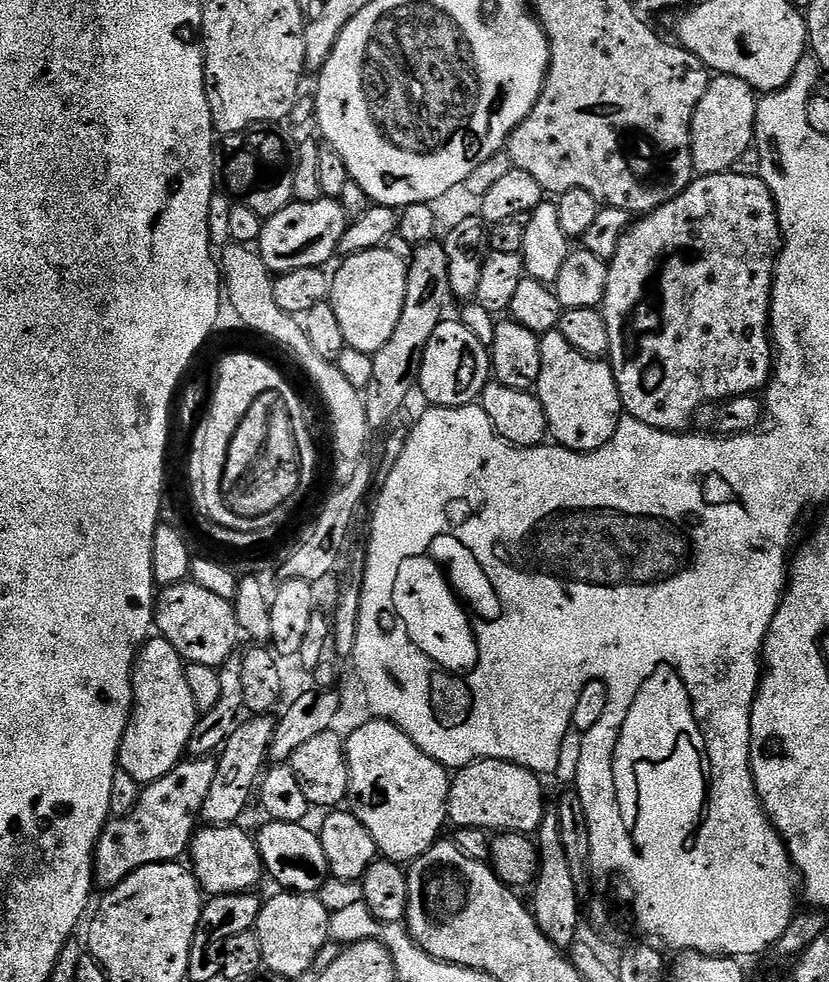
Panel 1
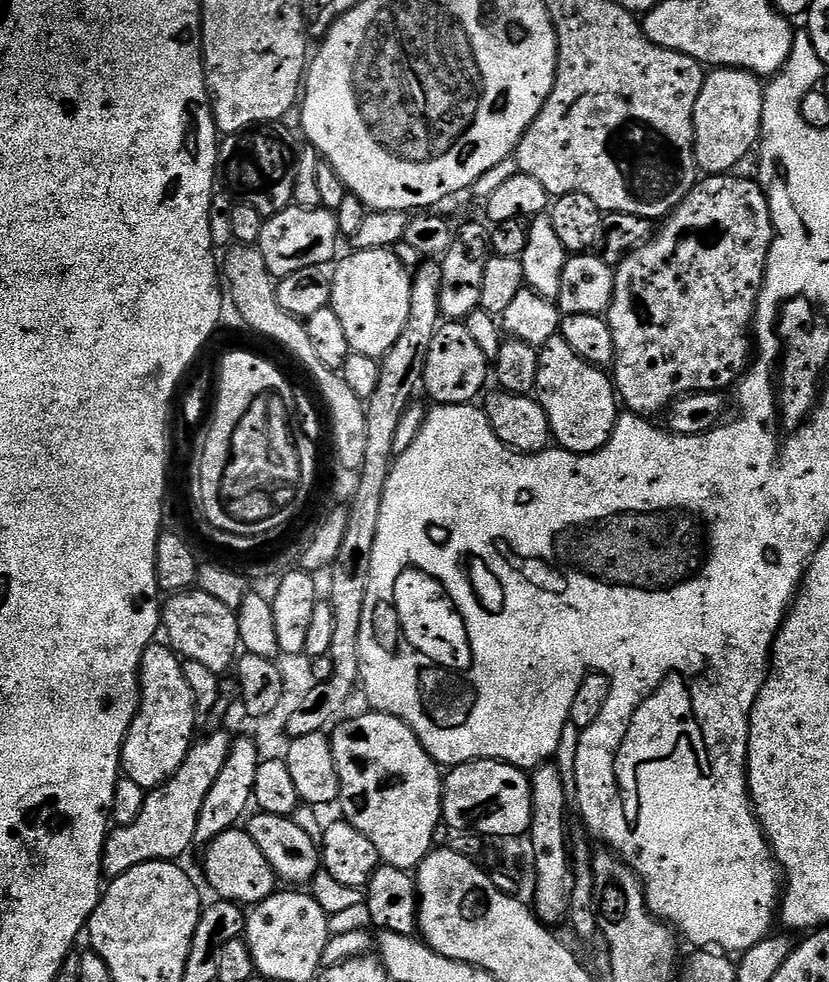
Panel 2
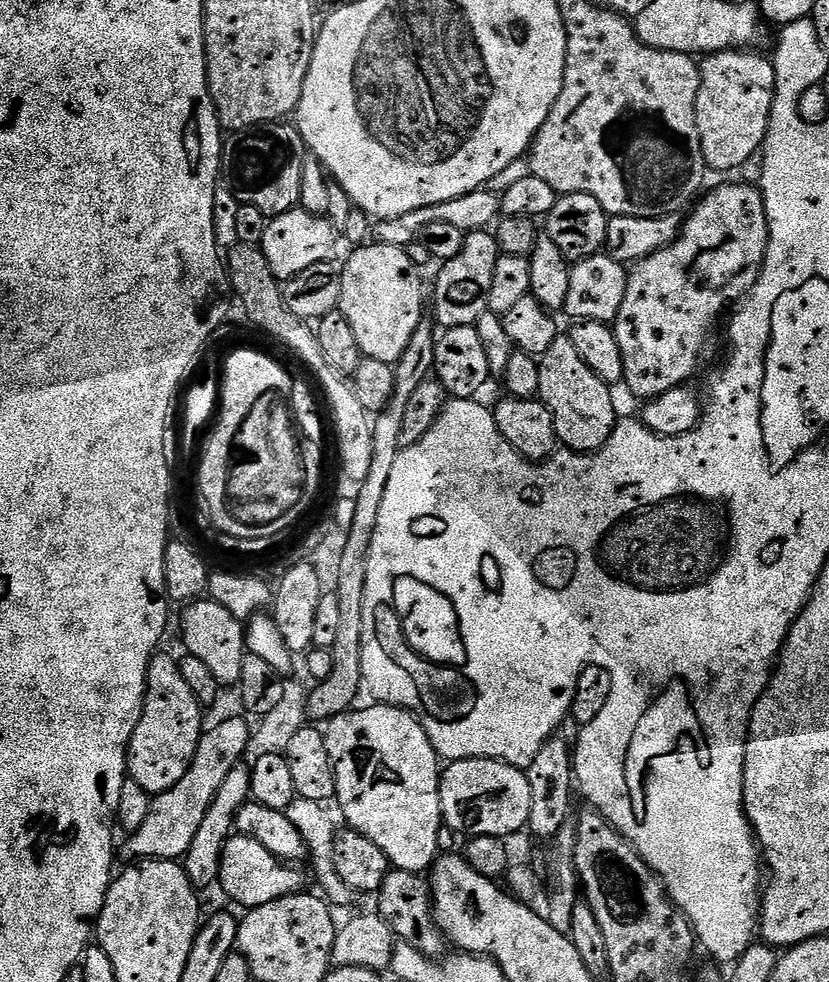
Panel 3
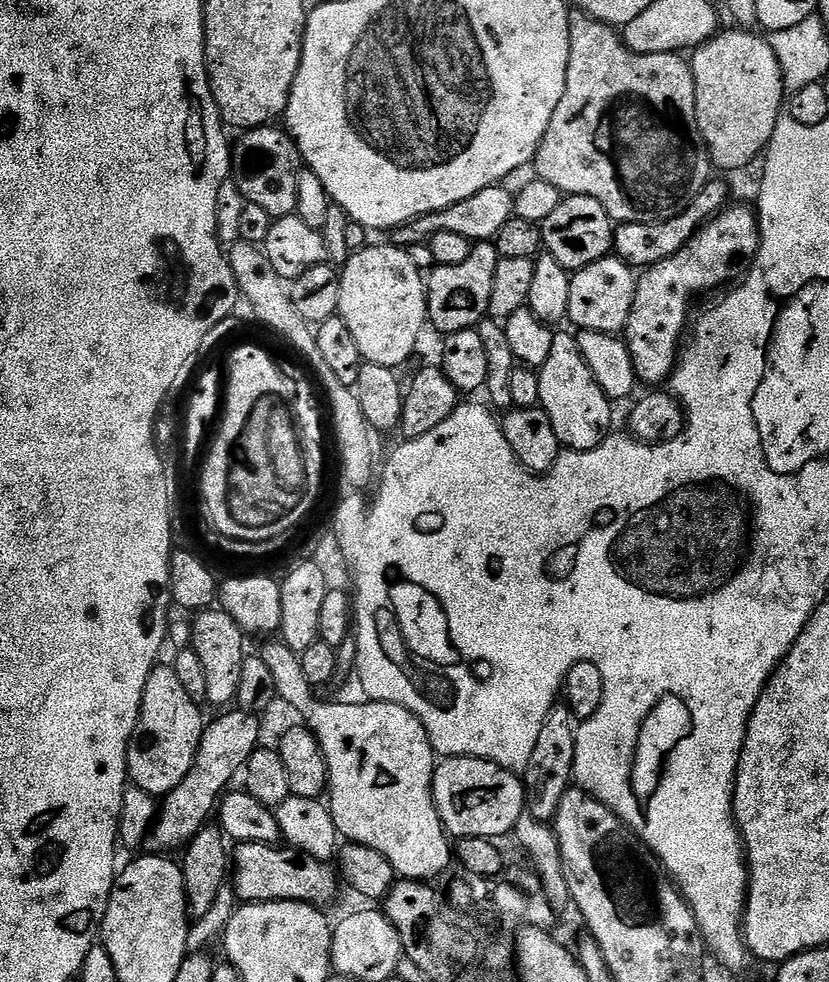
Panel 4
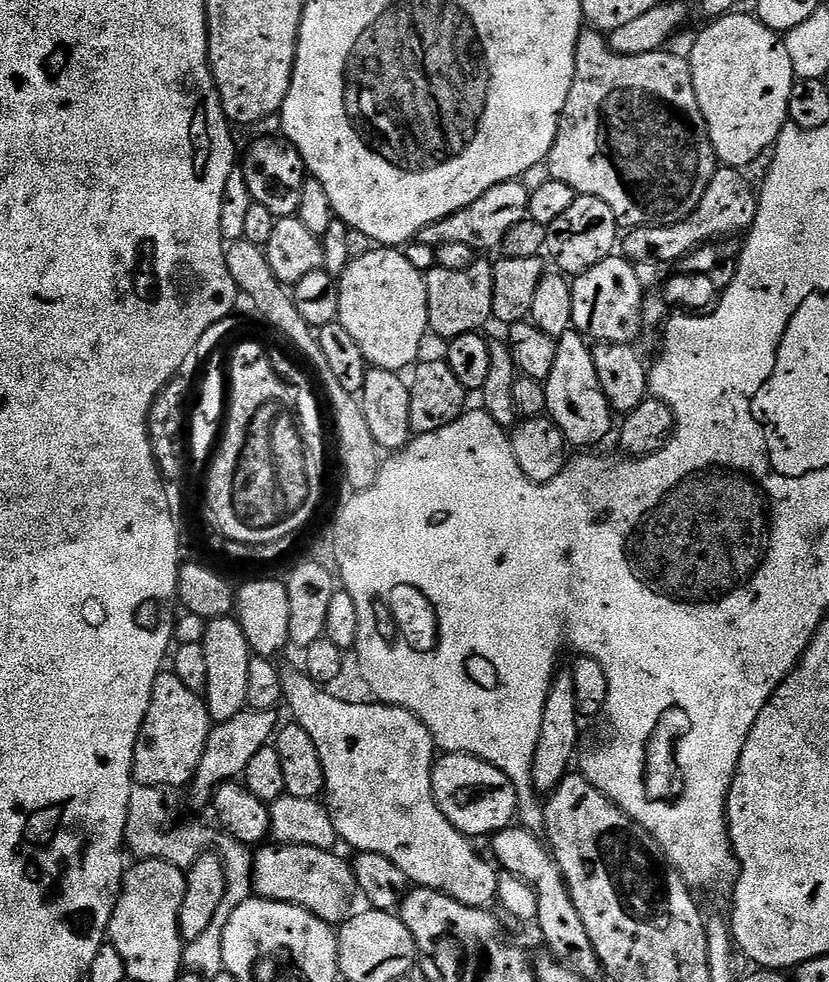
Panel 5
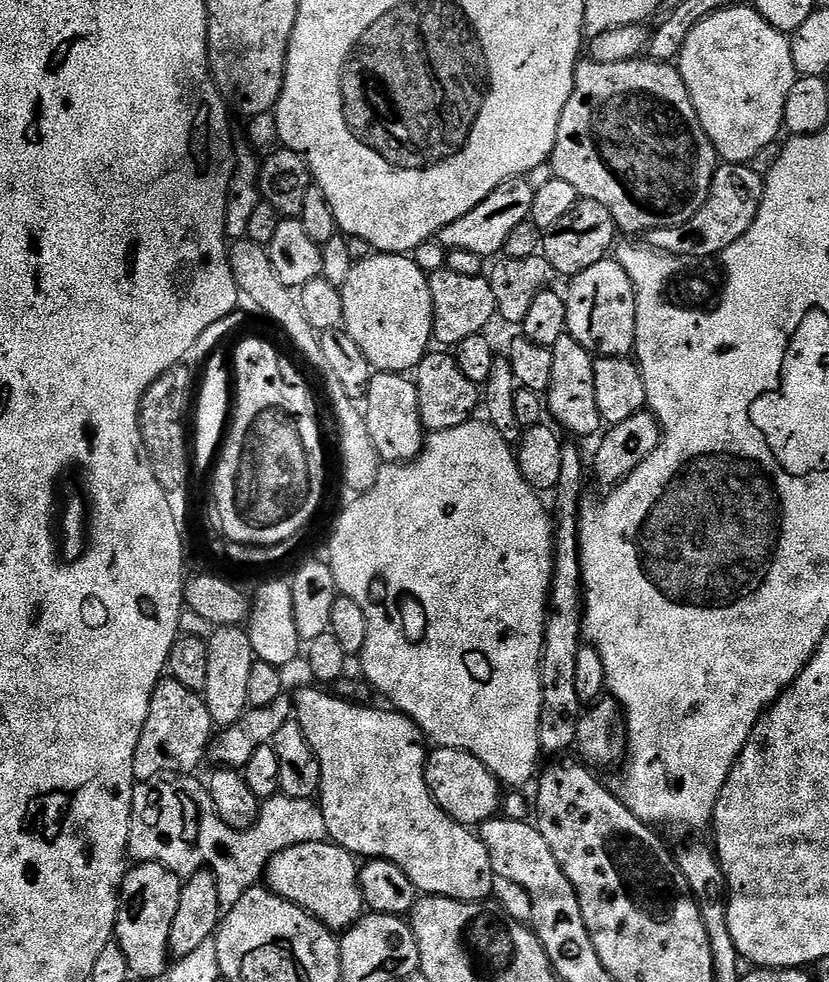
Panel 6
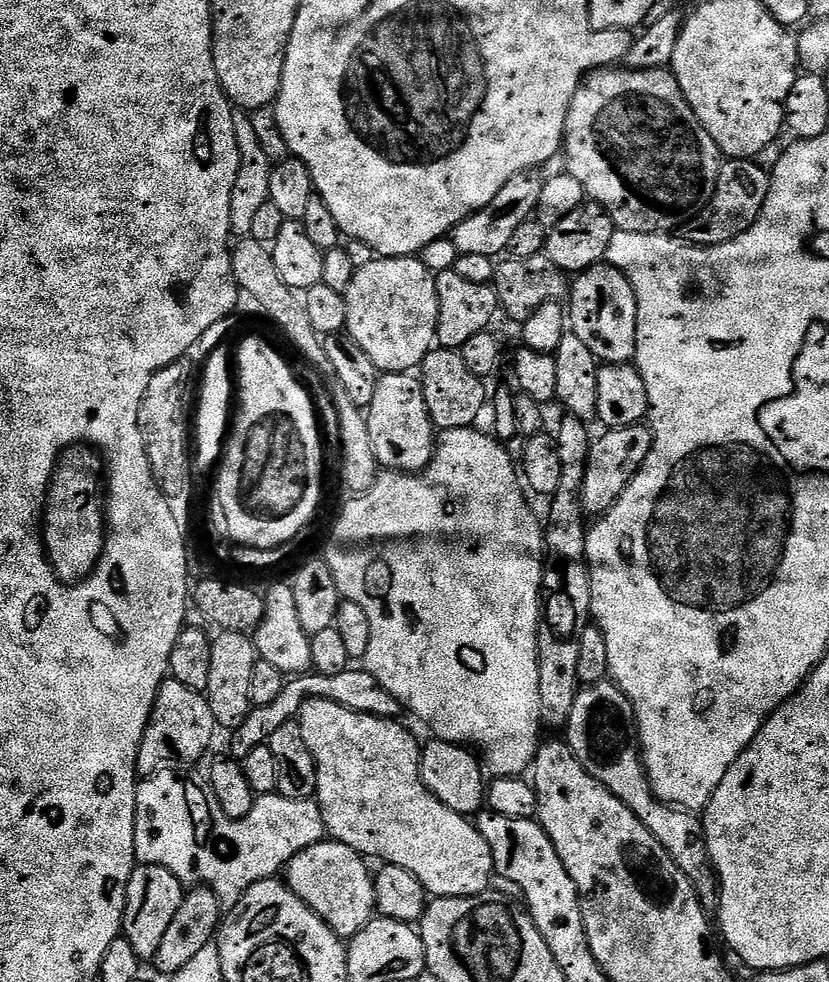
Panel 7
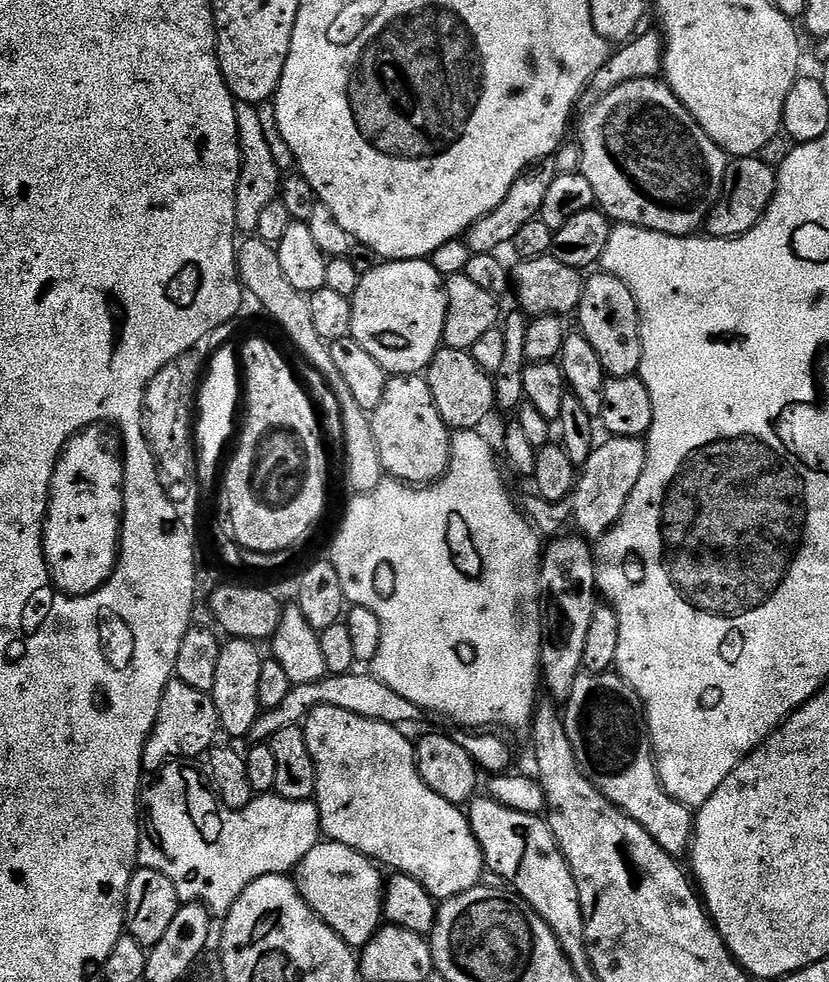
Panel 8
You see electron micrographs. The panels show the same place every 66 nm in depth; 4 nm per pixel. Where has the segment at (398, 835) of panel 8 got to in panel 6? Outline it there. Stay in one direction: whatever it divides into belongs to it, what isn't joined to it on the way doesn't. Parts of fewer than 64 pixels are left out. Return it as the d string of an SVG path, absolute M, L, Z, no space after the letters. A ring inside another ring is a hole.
M316 686L311 687L302 689L298 694L295 693L294 718L302 726L302 730L306 734L306 742L310 742L310 746L314 750L314 754L318 758L320 769L322 770L318 803L322 810L322 818L326 818L328 840L333 844L337 844L339 848L346 849L346 851L352 853L357 858L371 858L373 860L389 860L390 862L394 862L394 866L402 869L406 874L406 878L410 878L410 882L414 882L417 893L430 896L445 896L451 900L467 900L469 902L487 901L491 897L488 895L492 892L492 880L494 881L490 854L480 840L479 835L469 825L460 824L454 818L450 818L436 805L436 800L432 797L430 790L426 786L424 767L428 761L429 749L427 747L424 748L426 737L420 731L420 727L410 717L404 715L403 712L389 710L387 707L384 707L385 709L359 708L358 705L351 704L348 700L339 700L338 697L331 696L328 693L331 691L321 690Z

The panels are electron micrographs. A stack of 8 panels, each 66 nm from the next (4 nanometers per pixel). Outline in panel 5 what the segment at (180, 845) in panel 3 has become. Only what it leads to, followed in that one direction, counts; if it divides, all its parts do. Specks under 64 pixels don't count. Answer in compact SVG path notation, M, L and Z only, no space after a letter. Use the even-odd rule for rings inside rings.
M247 708L234 718L227 719L225 723L213 725L208 734L202 761L199 762L198 770L189 787L190 800L194 807L207 809L217 788L243 775L250 759L258 754L260 749L267 747L273 739L280 724L277 715L279 713L275 709L254 711Z

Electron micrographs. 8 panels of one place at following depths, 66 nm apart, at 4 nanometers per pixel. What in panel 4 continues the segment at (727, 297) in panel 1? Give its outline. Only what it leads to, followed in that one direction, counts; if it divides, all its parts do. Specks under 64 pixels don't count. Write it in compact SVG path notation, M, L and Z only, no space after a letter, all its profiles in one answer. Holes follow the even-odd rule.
M725 207L713 220L699 228L678 254L639 273L626 339L636 378L641 385L663 385L660 383L663 380L665 383L676 371L678 353L686 336L684 323L688 320L692 299L703 292L714 291L720 283L731 285L741 273L751 268L760 245L760 221L757 213L748 209L751 207L732 207Z

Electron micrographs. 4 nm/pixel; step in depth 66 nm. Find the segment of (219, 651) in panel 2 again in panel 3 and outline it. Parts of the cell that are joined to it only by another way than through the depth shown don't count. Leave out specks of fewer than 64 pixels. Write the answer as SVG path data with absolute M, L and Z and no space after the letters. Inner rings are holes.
M210 598L193 600L181 612L184 612L180 616L180 636L184 639L183 651L207 666L210 674L214 674L221 686L239 685L242 662L246 655L245 625L238 618L234 618L234 614L226 610L226 606Z

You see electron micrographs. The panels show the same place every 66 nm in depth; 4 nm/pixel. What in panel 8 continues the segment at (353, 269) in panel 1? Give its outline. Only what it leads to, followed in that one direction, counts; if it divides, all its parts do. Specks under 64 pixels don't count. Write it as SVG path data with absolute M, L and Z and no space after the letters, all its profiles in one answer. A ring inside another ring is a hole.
M431 259L390 260L360 277L352 301L352 336L392 376L423 373L444 342L448 290Z

